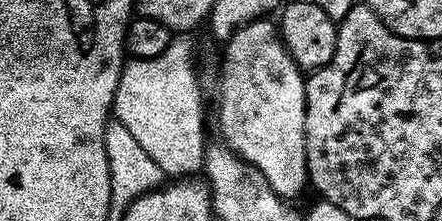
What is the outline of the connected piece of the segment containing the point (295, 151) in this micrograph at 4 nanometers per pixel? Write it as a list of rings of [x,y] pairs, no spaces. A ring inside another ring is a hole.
[[[257,20],[247,22],[245,25],[242,25],[237,30],[235,30],[234,33],[229,37],[228,41],[225,43],[224,47],[226,47],[226,55],[224,55],[222,58],[222,66],[220,62],[220,74],[222,70],[222,79],[220,79],[218,82],[218,134],[220,137],[222,137],[219,139],[221,139],[224,145],[227,146],[233,154],[237,154],[238,157],[241,158],[243,162],[247,162],[249,166],[255,166],[255,168],[266,177],[270,187],[272,187],[280,197],[287,200],[294,200],[294,197],[296,197],[302,189],[307,189],[308,186],[308,179],[306,177],[306,78],[304,77],[304,71],[302,67],[296,64],[296,60],[292,57],[292,55],[290,55],[285,42],[282,41],[282,35],[280,33],[279,27],[275,25],[275,23],[273,26],[273,24],[268,21],[269,20]]]

